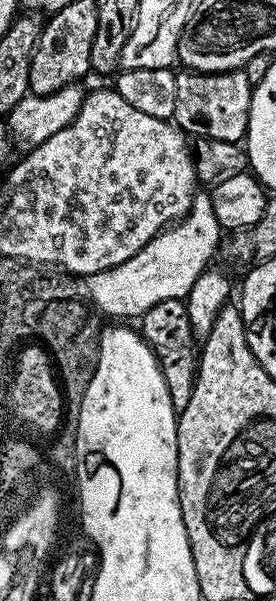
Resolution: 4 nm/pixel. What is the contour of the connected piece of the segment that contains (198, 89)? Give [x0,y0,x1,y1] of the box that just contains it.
[172,70,253,144]

